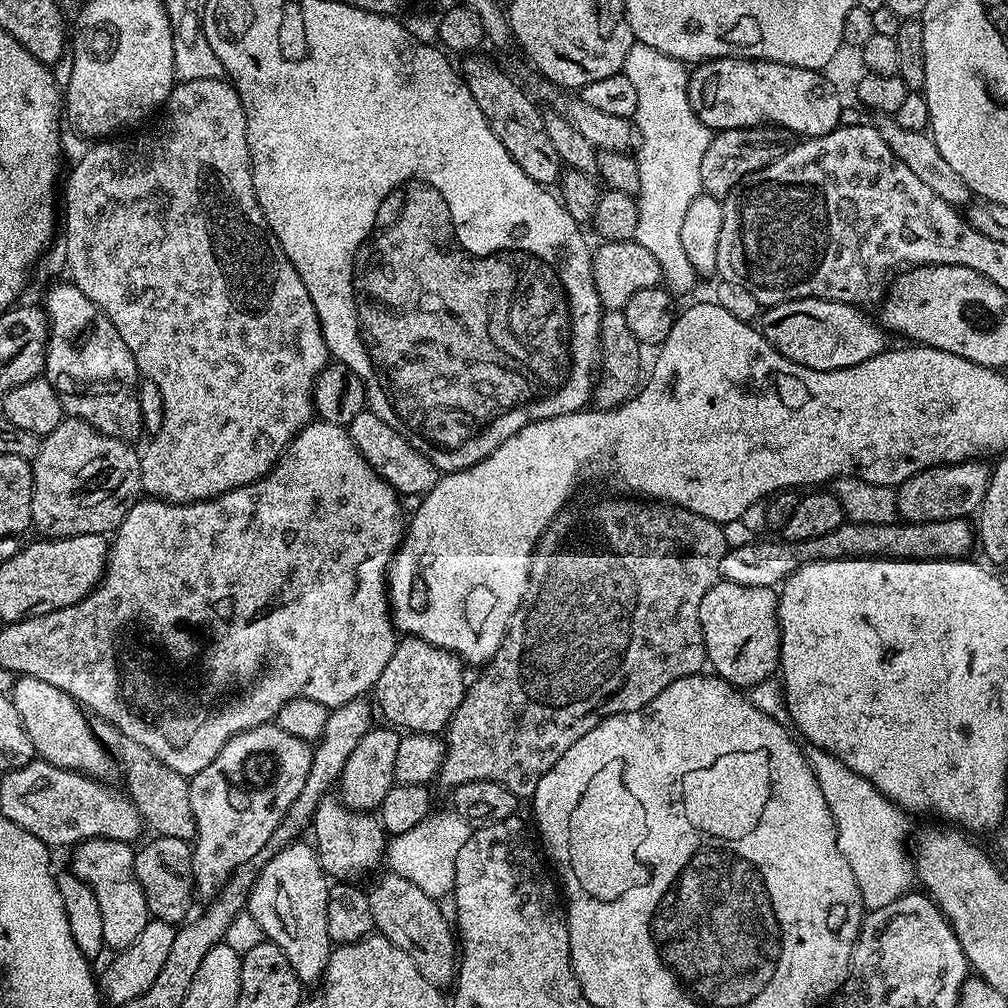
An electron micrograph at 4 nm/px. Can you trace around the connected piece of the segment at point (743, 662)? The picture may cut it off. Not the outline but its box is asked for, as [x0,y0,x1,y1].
[698,579,780,690]

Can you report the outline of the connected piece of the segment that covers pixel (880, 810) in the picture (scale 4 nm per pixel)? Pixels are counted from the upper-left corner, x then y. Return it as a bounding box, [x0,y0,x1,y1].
[807,748,914,909]

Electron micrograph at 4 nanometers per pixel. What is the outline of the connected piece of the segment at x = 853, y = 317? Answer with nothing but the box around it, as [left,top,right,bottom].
[758,300,890,372]

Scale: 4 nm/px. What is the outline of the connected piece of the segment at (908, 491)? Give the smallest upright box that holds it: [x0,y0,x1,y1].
[895,460,990,524]

